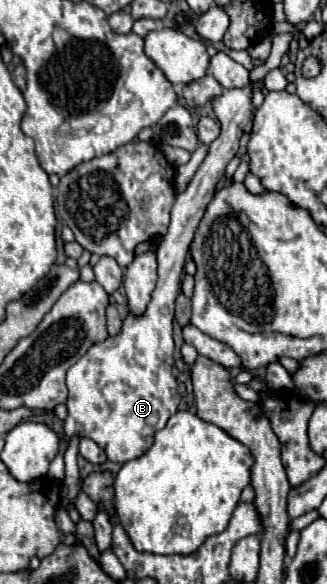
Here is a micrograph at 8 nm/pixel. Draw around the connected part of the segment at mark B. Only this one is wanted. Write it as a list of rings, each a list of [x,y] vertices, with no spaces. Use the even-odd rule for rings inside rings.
[[[249,81],[245,87],[223,89],[221,97],[213,97],[209,103],[221,123],[221,135],[207,149],[207,155],[197,169],[195,177],[187,185],[183,193],[177,195],[177,201],[171,209],[171,223],[163,241],[157,247],[159,261],[159,281],[155,291],[151,293],[151,301],[143,315],[127,313],[123,319],[123,329],[119,335],[107,337],[105,341],[93,345],[69,371],[67,371],[67,387],[69,399],[67,409],[69,415],[63,427],[64,437],[59,452],[51,461],[48,475],[59,481],[65,477],[63,454],[67,448],[69,437],[89,437],[107,453],[109,461],[125,463],[141,457],[151,445],[157,429],[165,427],[165,421],[177,411],[181,395],[177,393],[175,379],[175,359],[173,359],[173,307],[175,297],[181,287],[181,275],[185,257],[189,253],[189,243],[193,241],[193,233],[201,221],[201,213],[205,213],[205,205],[211,201],[215,193],[215,185],[219,177],[225,173],[227,163],[239,151],[239,139],[243,135],[245,125],[251,123],[253,117],[253,91],[261,89],[263,81]]]

